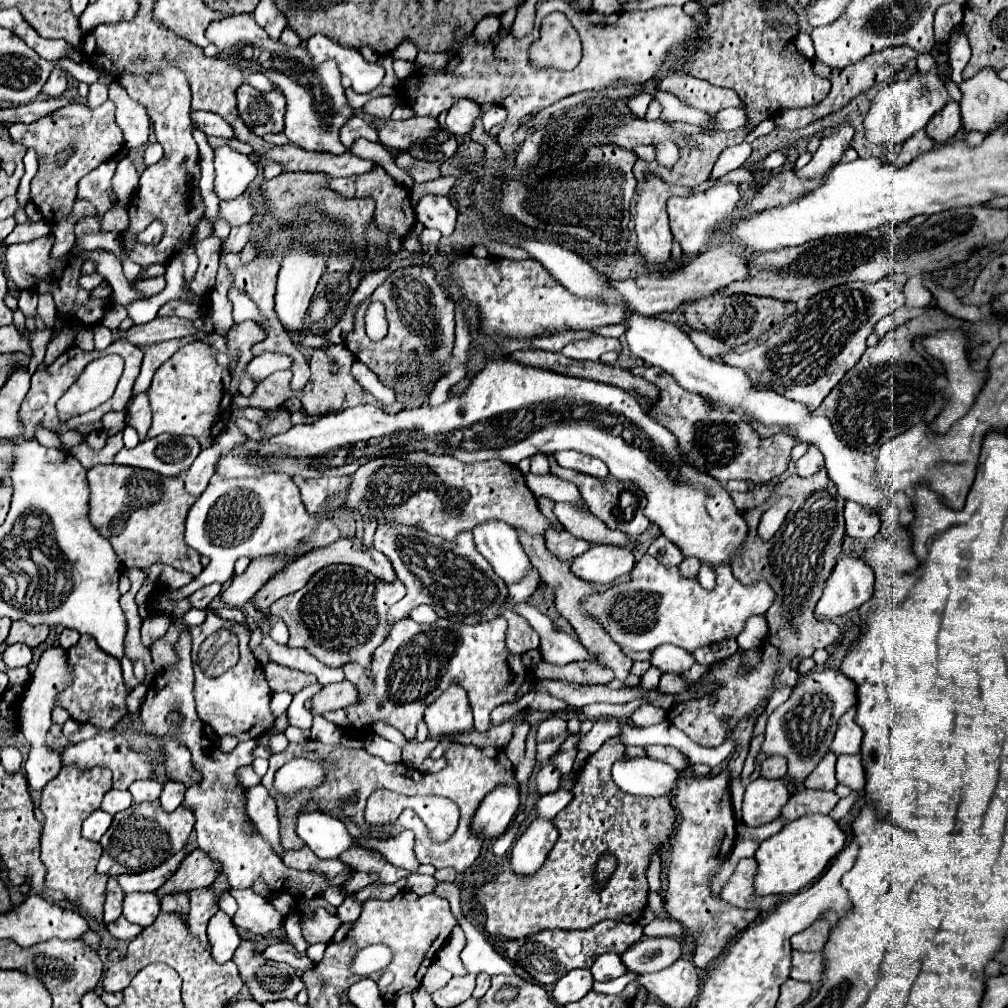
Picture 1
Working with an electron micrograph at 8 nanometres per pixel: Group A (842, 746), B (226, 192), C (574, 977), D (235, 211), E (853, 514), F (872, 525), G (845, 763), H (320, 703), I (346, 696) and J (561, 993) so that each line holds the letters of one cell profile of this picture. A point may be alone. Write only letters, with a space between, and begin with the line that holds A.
A
B
C J
D
E F
G
H I

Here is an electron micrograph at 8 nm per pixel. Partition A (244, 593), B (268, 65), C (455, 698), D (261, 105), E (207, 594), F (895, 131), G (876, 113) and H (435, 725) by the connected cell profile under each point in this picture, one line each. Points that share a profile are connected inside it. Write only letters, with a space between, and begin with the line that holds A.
A
B
C H
D
E
F G

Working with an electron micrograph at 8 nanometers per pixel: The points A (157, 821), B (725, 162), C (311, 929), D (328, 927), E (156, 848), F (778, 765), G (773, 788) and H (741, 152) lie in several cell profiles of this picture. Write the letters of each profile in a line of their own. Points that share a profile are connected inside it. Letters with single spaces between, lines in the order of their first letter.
A E
B H
C D
F
G

